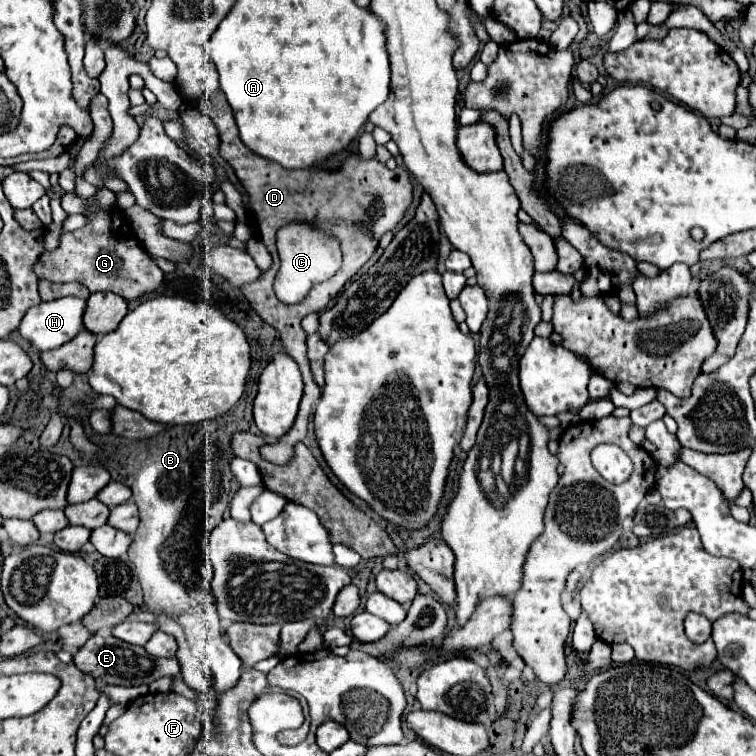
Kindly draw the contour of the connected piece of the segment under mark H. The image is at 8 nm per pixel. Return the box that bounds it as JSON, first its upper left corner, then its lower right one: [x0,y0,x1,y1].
[19,296,87,350]

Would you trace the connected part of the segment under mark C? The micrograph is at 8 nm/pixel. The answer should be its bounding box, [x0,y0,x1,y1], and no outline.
[275,224,341,304]

